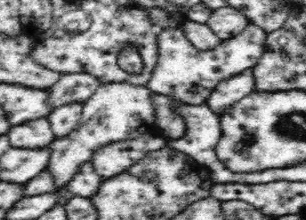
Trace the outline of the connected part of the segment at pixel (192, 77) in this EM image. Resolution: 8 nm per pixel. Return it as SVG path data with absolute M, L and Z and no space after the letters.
M249 23L243 32L236 34L233 38L221 41L215 48L212 48L211 50L197 50L197 48L189 42L189 39L185 36L181 27L165 28L165 30L158 32L157 64L146 85L153 94L169 96L184 104L203 105L206 103L219 82L227 80L227 78L231 78L232 76L235 76L235 74L241 74L242 70L253 68L258 63L261 55L265 52L265 39L268 34L269 32L265 32L260 26Z

